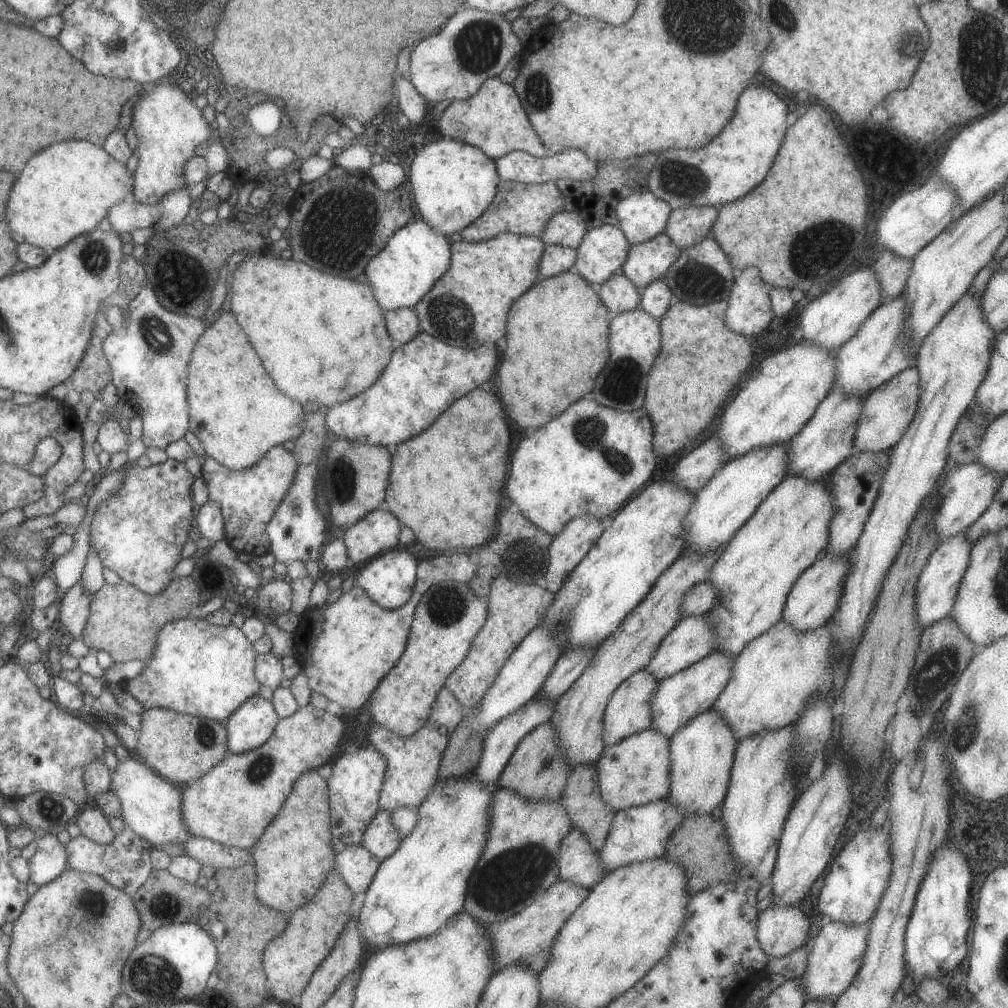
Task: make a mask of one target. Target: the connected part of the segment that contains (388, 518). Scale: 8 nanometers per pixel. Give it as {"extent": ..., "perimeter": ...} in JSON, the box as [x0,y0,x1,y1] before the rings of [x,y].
{"extent":[342,507,399,564],"perimeter":[[[384,507],[372,510],[348,527],[342,537],[352,564],[361,564],[395,548],[399,536],[399,522]]]}

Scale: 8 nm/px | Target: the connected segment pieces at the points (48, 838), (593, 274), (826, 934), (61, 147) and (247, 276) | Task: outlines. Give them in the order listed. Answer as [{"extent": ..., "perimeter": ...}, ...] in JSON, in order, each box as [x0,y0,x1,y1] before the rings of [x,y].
[{"extent":[27,832,68,886],"perimeter":[[[48,832],[36,843],[36,851],[28,859],[27,881],[41,886],[57,878],[68,867],[66,848],[55,833]]]},{"extent":[573,226,629,285],"perimeter":[[[618,226],[589,228],[575,249],[573,270],[591,285],[603,284],[611,275],[621,274],[629,247]]]},{"extent":[802,920,870,1002],"perimeter":[[[831,920],[824,921],[807,950],[807,962],[802,981],[806,1000],[825,998],[835,1002],[836,998],[851,984],[862,963],[870,920],[858,925],[843,925]]]},{"extent":[4,140,134,251],"perimeter":[[[73,140],[73,142],[57,142],[57,144],[51,144],[49,148],[45,148],[45,150],[39,152],[39,154],[35,154],[35,156],[27,162],[27,166],[22,168],[20,175],[16,177],[11,187],[11,192],[6,202],[4,220],[7,221],[12,240],[16,243],[29,243],[30,245],[42,248],[46,251],[54,251],[55,249],[63,248],[72,238],[97,228],[99,221],[107,216],[110,206],[121,202],[125,198],[133,198],[132,190],[134,180],[132,174],[133,173],[125,167],[125,163],[116,161],[112,156],[109,156],[102,147],[97,148],[97,146],[89,144],[89,142],[77,142],[77,140]]]},{"extent":[227,253,393,406],"perimeter":[[[259,253],[248,254],[237,264],[231,284],[227,286],[229,310],[247,334],[275,386],[289,398],[333,406],[367,390],[389,362],[393,342],[385,332],[384,311],[379,308],[367,282],[359,280],[361,282],[335,278],[313,270],[303,262]]]}]

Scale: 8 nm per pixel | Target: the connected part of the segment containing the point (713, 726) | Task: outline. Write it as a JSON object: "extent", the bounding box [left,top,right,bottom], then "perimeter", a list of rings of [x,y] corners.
{"extent":[668,709,736,816],"perimeter":[[[707,709],[697,713],[669,738],[670,787],[668,801],[684,810],[684,816],[710,814],[712,808],[722,802],[727,792],[730,770],[736,751],[735,735],[727,721]]]}

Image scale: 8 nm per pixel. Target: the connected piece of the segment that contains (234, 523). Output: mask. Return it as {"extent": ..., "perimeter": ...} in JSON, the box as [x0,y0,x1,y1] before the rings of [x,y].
{"extent":[200,445,298,559],"perimeter":[[[282,445],[272,446],[252,467],[246,470],[228,469],[211,457],[203,456],[200,473],[208,488],[208,500],[220,506],[224,516],[224,539],[243,559],[248,555],[269,552],[264,528],[293,482],[298,462]]]}

